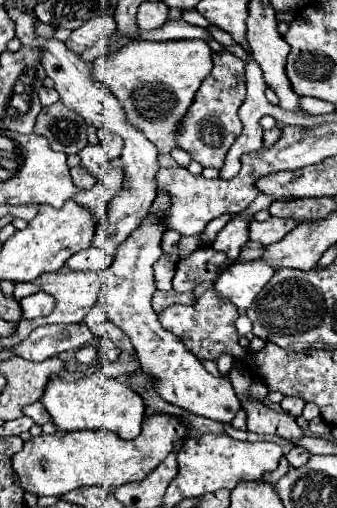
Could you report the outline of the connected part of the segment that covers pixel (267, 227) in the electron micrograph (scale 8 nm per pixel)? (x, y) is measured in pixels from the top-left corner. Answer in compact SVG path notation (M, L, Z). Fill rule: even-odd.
M270 218L266 222L250 222L250 240L260 242L264 246L274 244L278 240L282 240L292 228L296 228L298 222L292 222L288 218Z

